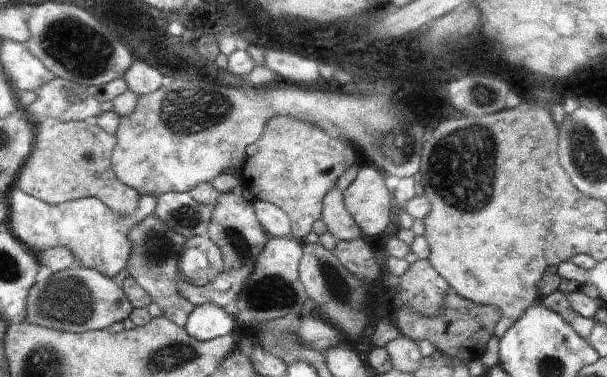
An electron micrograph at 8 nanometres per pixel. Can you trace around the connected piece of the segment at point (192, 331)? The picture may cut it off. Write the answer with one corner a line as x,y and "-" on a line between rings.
207,302
195,307
184,328
191,337
209,341
233,332
236,321
217,304

